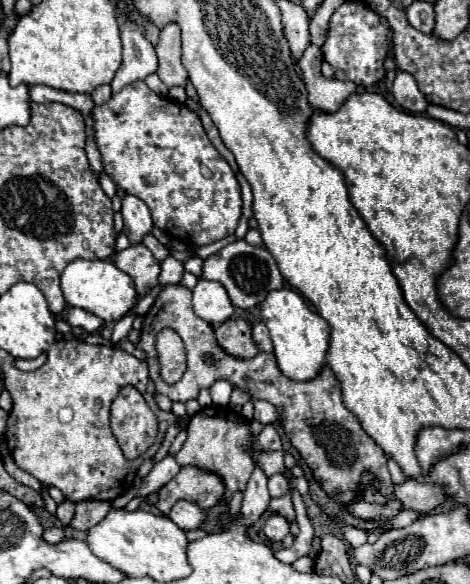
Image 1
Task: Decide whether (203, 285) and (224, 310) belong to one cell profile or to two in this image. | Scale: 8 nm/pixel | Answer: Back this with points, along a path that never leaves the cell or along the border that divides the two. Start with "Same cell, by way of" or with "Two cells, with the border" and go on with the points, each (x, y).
Same cell, by way of (210, 289), (220, 313)

